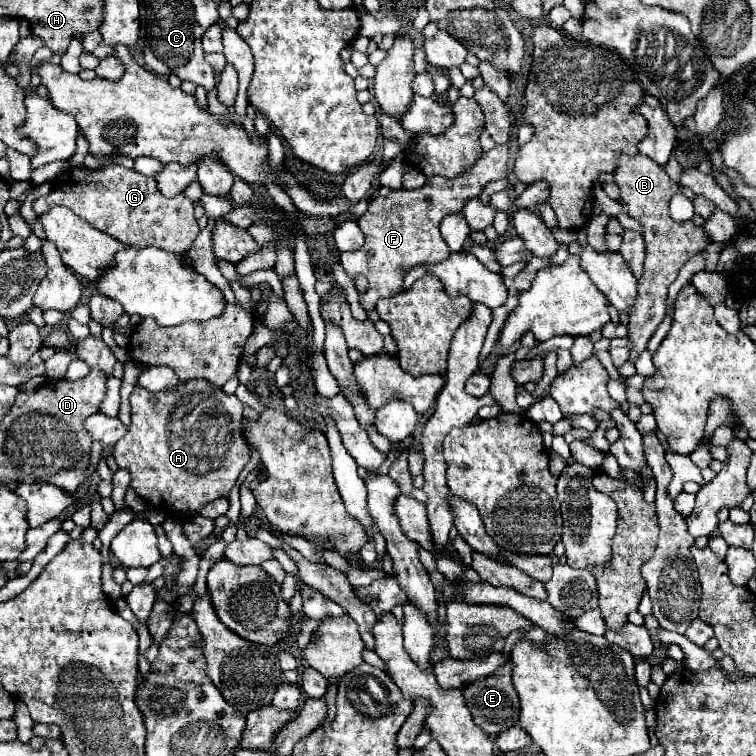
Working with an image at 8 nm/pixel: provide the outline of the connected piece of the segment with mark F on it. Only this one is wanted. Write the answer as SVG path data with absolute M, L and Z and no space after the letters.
M505 144L495 146L489 152L481 152L481 158L457 178L429 176L427 184L417 190L395 190L389 196L377 196L369 202L367 212L357 220L365 234L365 244L359 252L341 254L339 264L355 282L357 276L367 278L365 292L359 292L359 304L371 312L379 298L395 296L403 290L403 276L409 268L417 264L437 264L451 256L447 242L439 232L443 216L451 212L461 212L469 198L481 194L483 186L491 180L507 176L509 148Z

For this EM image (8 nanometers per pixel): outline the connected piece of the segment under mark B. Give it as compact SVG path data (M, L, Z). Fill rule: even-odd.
M637 154L633 158L621 156L619 166L615 170L615 182L621 190L621 202L623 202L625 210L643 226L643 238L645 238L645 248L647 248L645 274L637 286L637 290L639 290L637 304L629 312L629 334L627 334L627 340L631 344L629 362L635 364L639 354L643 350L647 350L649 338L653 336L653 332L657 330L657 326L661 324L661 320L667 314L665 298L667 298L669 284L677 278L681 266L689 258L693 258L705 250L705 246L709 244L709 238L705 236L705 230L701 226L695 226L691 220L677 222L671 218L669 200L673 194L679 194L681 188L651 158L647 158L643 154Z

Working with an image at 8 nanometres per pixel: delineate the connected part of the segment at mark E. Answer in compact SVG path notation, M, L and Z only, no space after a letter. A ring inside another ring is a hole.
M505 666L505 672L489 674L477 678L463 688L465 702L473 714L475 724L489 736L517 724L519 718L519 698L511 684L511 668Z

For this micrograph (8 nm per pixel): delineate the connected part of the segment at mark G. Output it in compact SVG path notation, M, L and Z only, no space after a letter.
M119 164L103 166L97 170L71 168L63 172L53 180L53 190L33 202L33 210L35 214L41 214L55 204L71 208L97 230L129 246L157 246L165 252L185 254L199 236L199 226L193 216L193 200L187 196L165 198L157 190L155 178L127 170Z

